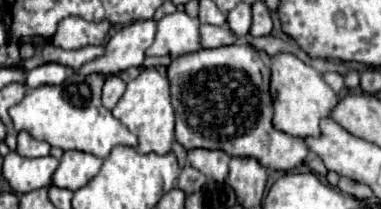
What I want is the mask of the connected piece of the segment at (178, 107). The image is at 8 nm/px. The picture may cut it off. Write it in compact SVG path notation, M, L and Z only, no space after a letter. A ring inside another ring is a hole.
M226 45L226 47L218 47L218 49L200 49L192 55L182 55L176 57L172 61L172 65L168 67L168 79L170 79L170 93L172 93L172 105L174 105L174 115L176 115L176 141L184 147L184 149L222 149L224 153L232 155L232 157L254 157L258 159L266 169L294 169L296 165L300 165L306 155L310 153L308 145L304 143L304 139L282 133L278 129L272 127L272 113L274 113L274 103L272 103L272 95L270 95L270 67L264 61L264 57L250 45Z

